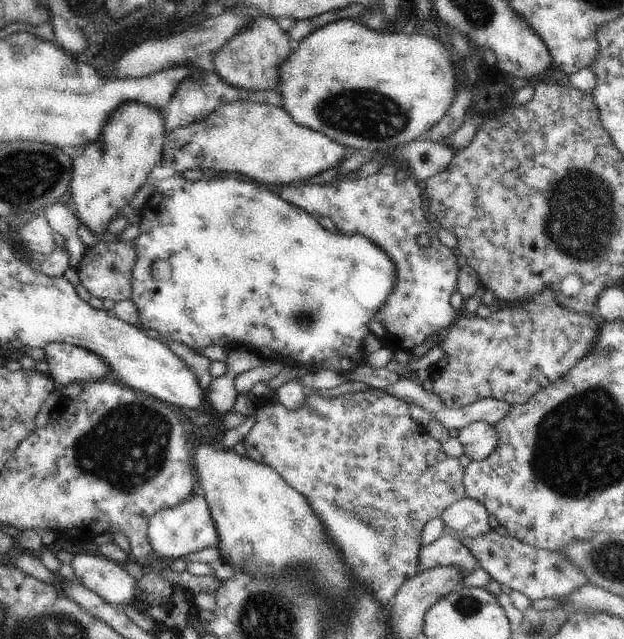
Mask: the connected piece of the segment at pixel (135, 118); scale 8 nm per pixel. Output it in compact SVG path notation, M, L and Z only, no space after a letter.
M143 103L121 105L97 141L87 145L83 155L72 161L70 186L76 217L93 235L103 234L119 213L132 203L135 193L144 187L152 169L162 163L164 153L164 117Z

